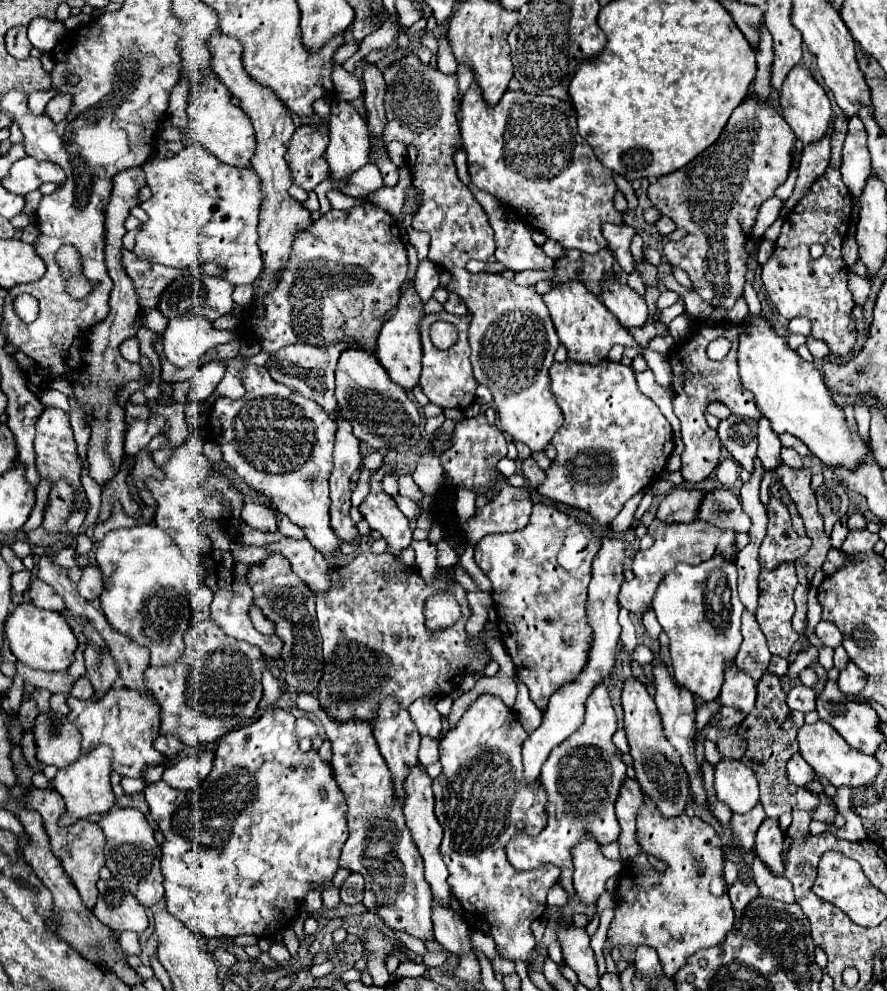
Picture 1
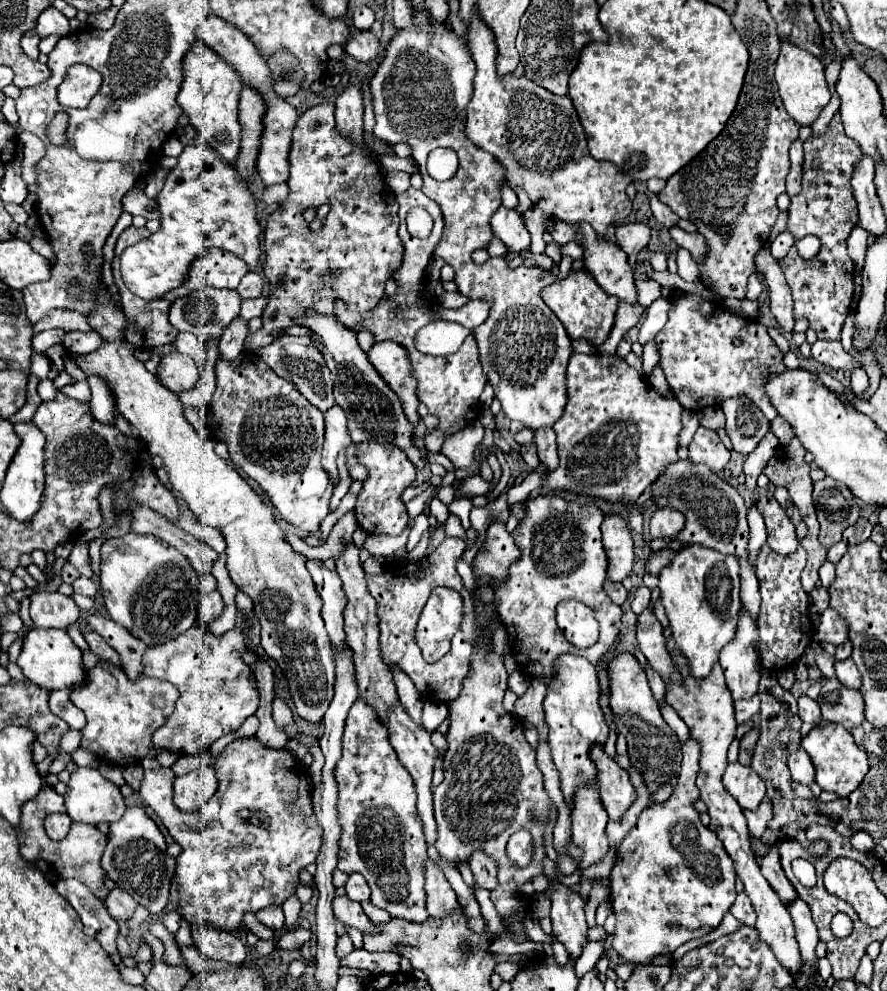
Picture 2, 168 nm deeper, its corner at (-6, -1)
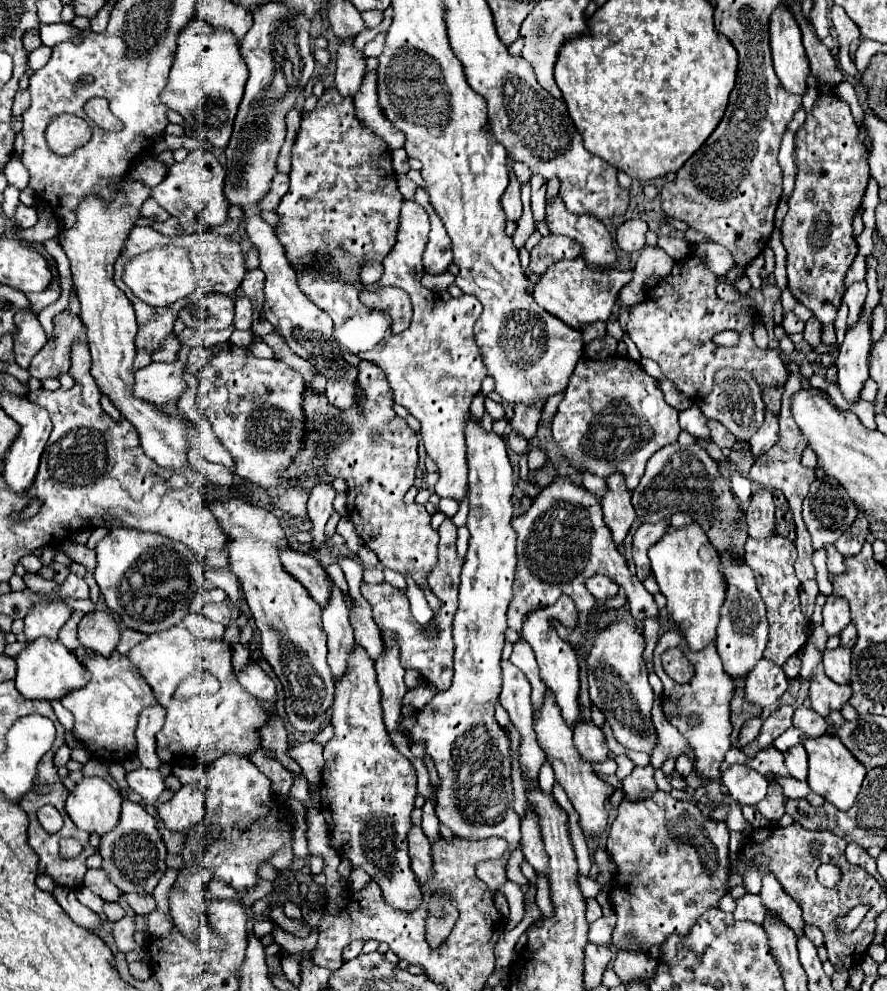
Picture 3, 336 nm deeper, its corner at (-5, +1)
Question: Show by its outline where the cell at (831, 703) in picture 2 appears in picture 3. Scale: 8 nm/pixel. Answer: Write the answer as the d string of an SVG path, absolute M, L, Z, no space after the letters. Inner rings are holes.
M816 671L812 675L810 701L812 701L812 709L822 717L828 717L830 711L840 711L850 697L852 697L850 685L834 683L824 671Z

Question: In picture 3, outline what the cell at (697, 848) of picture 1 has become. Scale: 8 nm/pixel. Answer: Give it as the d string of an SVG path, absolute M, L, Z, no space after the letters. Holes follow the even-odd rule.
M656 791L654 797L644 799L644 801L628 801L628 799L624 799L618 805L618 817L616 817L616 821L612 823L612 827L608 831L608 843L606 843L606 849L612 853L612 861L616 865L614 879L610 883L610 903L612 903L612 909L614 909L616 917L618 917L616 929L612 933L612 943L616 947L626 949L626 951L632 951L632 953L640 953L640 951L646 953L652 945L662 945L670 935L686 935L686 933L690 933L690 929L700 919L700 915L706 913L712 907L718 907L718 901L728 893L728 879L730 879L728 839L730 839L730 831L728 831L728 827L726 827L724 821L714 821L710 817L706 819L696 805L692 805L690 801L678 801L670 793Z

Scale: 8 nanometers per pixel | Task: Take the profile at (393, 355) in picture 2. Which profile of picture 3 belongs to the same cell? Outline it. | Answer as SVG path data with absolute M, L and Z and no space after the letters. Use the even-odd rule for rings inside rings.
M360 361L358 363L358 383L364 389L364 397L358 407L348 409L346 413L330 407L326 403L324 395L316 395L310 389L306 389L306 417L310 417L310 449L304 449L298 453L298 461L294 461L294 473L302 473L302 477L316 477L318 473L326 475L338 475L346 479L348 485L348 515L354 523L358 535L362 537L364 545L372 549L384 567L390 567L394 571L406 573L410 571L418 585L426 593L426 601L434 613L440 611L440 599L428 591L424 585L424 577L428 571L428 563L434 563L438 559L438 531L432 529L430 519L432 515L426 511L424 505L406 505L404 495L414 485L416 479L416 465L418 465L418 435L414 429L408 427L406 419L398 417L392 409L394 395L388 385L386 373L372 361Z

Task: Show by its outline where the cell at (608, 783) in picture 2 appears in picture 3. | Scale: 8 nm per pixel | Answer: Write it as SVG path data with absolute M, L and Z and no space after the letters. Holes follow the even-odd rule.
M582 723L578 725L578 729L574 729L574 745L580 757L590 765L604 763L610 753L602 729L594 723Z

